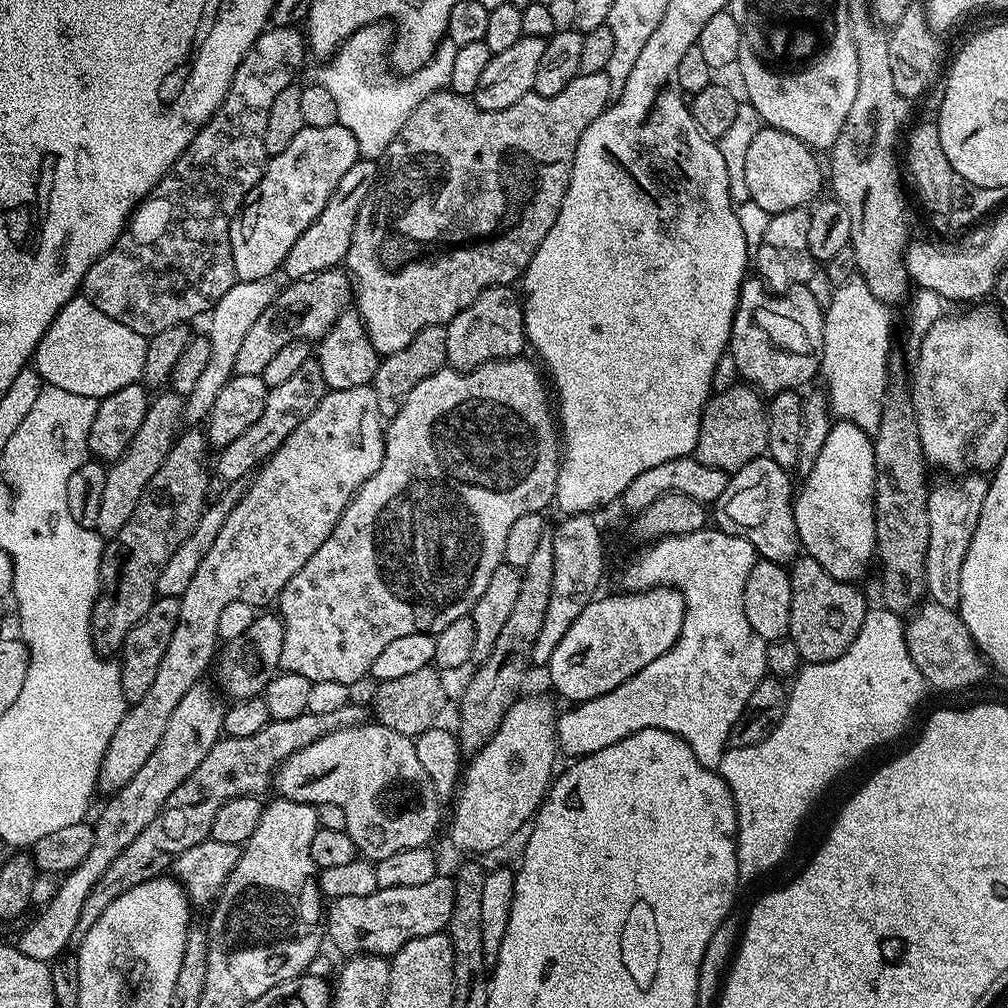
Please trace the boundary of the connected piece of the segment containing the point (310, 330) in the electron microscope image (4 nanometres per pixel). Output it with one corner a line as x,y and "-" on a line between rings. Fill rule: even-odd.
339,267
319,272
313,276
296,278
289,288
281,287
276,296
258,314
254,326
246,333
238,358
234,358
234,373
237,376
263,376
266,365
282,346
290,346
292,340
318,342
328,333
330,326
338,322
343,312
349,311
354,300
354,285
347,273

